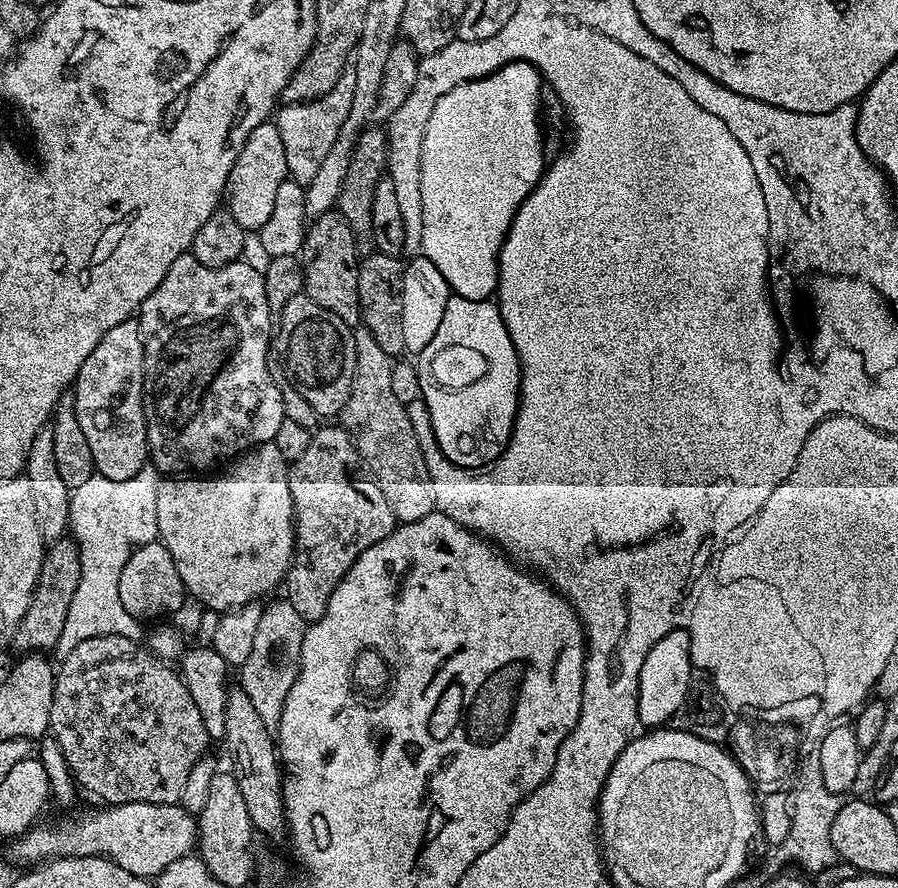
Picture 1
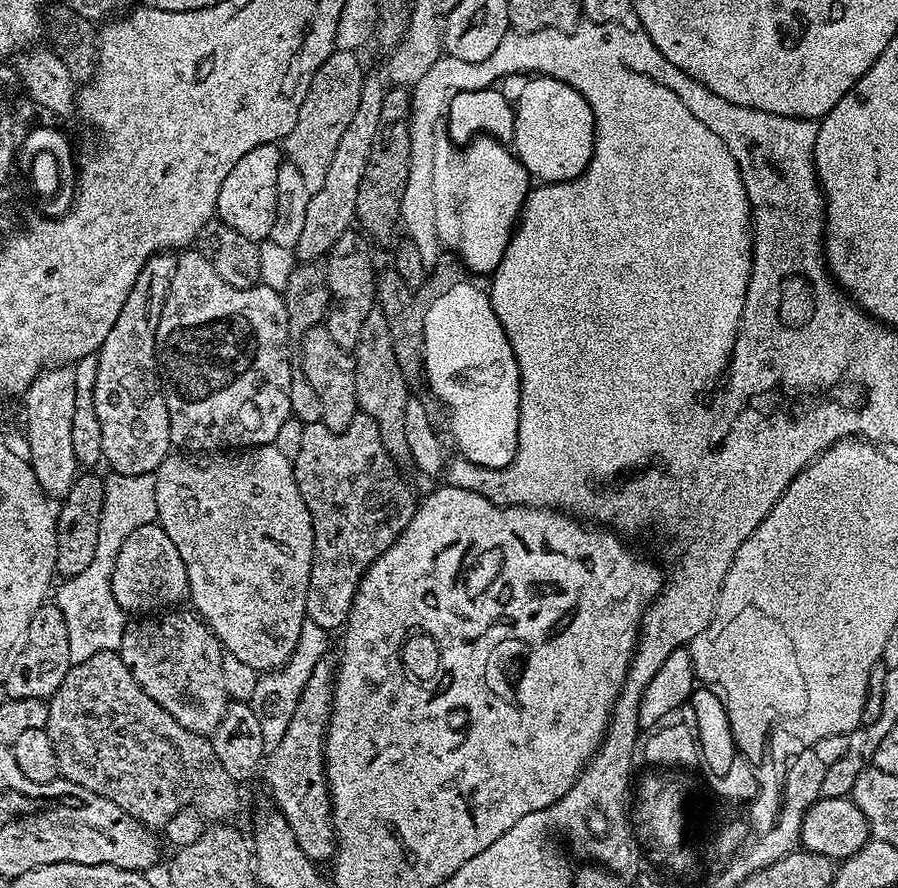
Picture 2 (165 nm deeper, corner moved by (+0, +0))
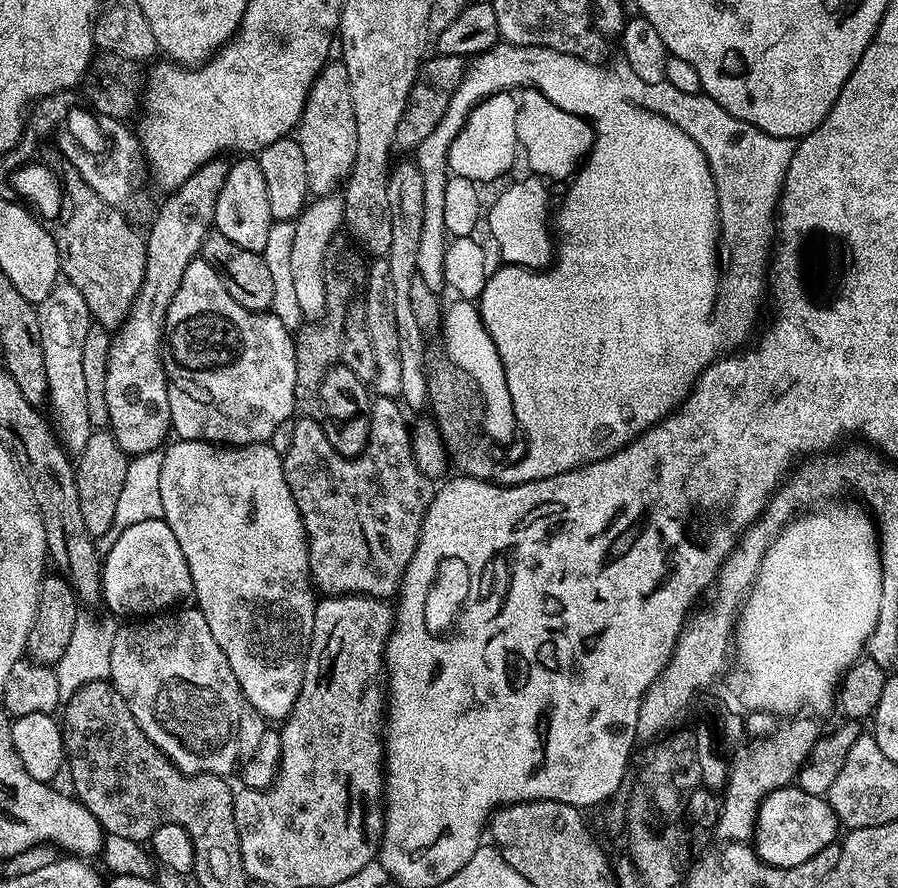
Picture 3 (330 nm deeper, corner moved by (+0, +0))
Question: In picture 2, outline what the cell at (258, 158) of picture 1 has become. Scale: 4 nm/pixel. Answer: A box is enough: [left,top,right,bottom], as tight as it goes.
[216,143,282,242]

